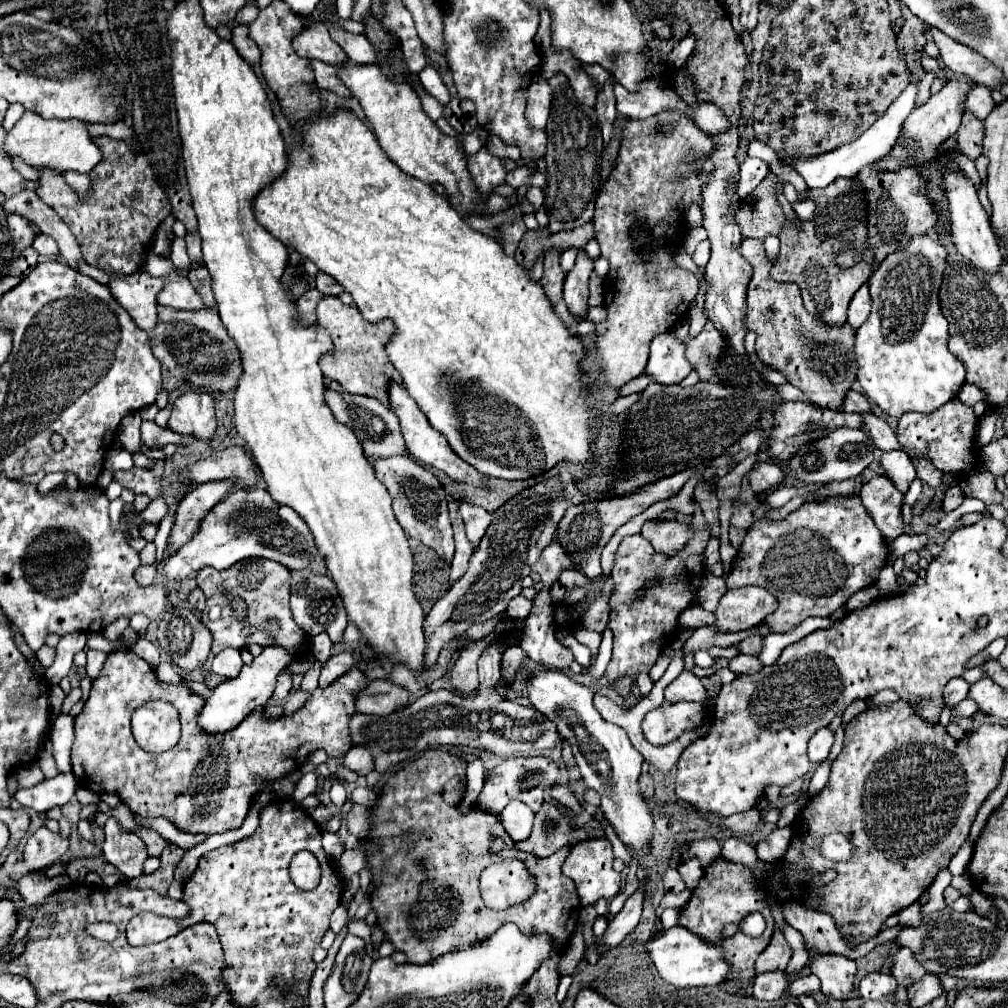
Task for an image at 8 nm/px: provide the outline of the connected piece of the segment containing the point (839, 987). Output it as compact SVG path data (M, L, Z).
M812 955L810 969L822 983L822 993L832 999L854 997L856 963L842 955Z

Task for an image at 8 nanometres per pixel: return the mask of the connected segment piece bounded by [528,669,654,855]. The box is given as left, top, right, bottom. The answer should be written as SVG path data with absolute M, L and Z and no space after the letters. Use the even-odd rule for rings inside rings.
M558 669L534 671L528 677L528 697L532 707L546 715L556 725L562 739L568 739L572 743L574 759L582 773L582 779L586 787L598 791L602 799L600 809L604 811L608 823L614 827L616 837L638 855L648 855L652 847L650 841L654 831L654 819L637 782L644 758L630 743L626 731L600 717L600 713L592 705L594 691L590 687L576 683Z

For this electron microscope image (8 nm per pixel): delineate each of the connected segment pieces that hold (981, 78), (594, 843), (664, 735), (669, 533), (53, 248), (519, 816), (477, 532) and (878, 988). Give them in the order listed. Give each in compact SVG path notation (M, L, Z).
M930 29L932 41L940 47L940 55L944 59L944 65L956 73L962 73L970 77L974 83L986 85L990 89L1002 87L1002 69L992 65L988 59L984 59L978 51L950 39L938 29Z
M606 837L586 839L586 841L576 843L570 849L570 853L562 865L562 873L576 883L582 905L594 905L598 899L612 899L614 895L618 895L622 879L620 879L620 873L616 873L612 869L612 861L614 861L612 843Z
M672 703L660 705L658 709L650 711L642 721L642 731L646 741L656 747L668 745L670 741L678 739L684 731L696 729L704 717L700 703Z
M646 521L642 527L642 537L648 539L658 553L672 557L678 551L682 551L686 543L692 539L692 529L680 521L670 521L670 523Z
M36 235L32 247L34 247L38 253L42 253L42 255L60 255L56 241L54 241L52 237L48 237L48 235Z
M522 801L508 803L502 809L500 819L502 819L502 825L504 825L506 833L514 841L526 841L530 837L532 823L534 823L534 813L526 803L522 803Z
M460 503L460 513L462 513L464 525L466 525L468 539L474 545L478 545L492 521L492 515L484 507L476 507L472 503Z
M868 973L860 985L858 985L858 991L860 991L860 997L862 999L868 999L868 1001L874 1001L874 999L880 999L882 995L886 993L892 993L896 989L896 979L894 975L890 973Z

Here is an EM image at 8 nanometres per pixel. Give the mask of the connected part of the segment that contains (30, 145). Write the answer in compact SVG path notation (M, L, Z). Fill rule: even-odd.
M26 111L22 119L8 131L4 141L4 153L8 157L18 157L30 167L46 167L56 173L78 171L88 173L100 161L100 149L94 145L92 137L88 135L88 125L82 121L60 121L60 119L42 119Z

